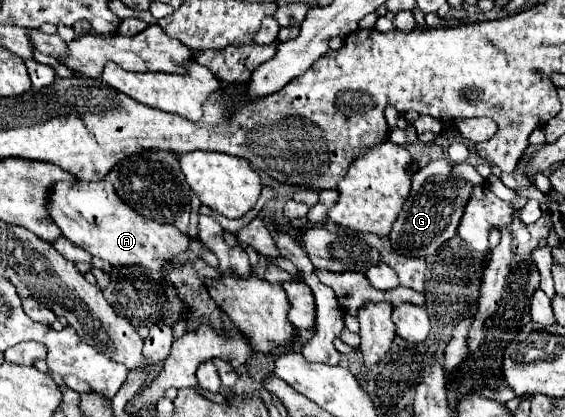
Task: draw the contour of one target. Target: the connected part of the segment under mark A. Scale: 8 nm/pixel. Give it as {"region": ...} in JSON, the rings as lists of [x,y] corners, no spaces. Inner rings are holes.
{"region":[[[105,180],[57,182],[51,192],[53,198],[49,200],[49,212],[63,236],[111,266],[143,266],[149,270],[161,270],[165,262],[185,252],[189,246],[189,238],[175,226],[153,222],[135,210],[129,210]]]}

